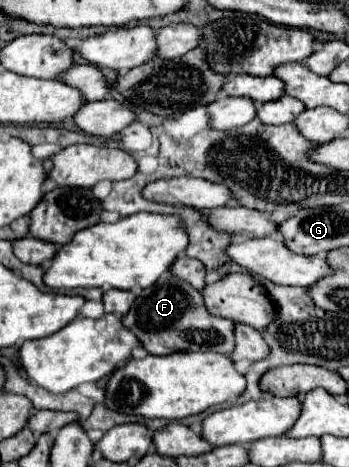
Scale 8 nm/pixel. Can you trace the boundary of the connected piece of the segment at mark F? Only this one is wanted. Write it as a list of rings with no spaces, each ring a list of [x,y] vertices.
[[[169,272],[161,274],[153,286],[141,290],[133,302],[133,308],[123,316],[121,322],[137,336],[143,350],[153,356],[161,356],[163,346],[171,352],[211,350],[229,354],[233,350],[233,322],[211,316],[203,304],[201,292],[183,280],[169,276]]]

